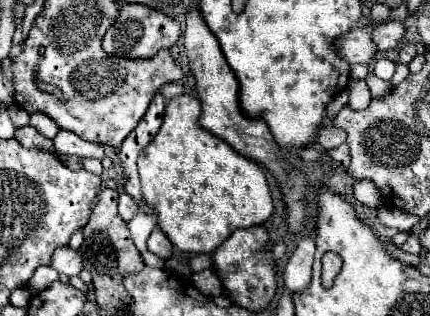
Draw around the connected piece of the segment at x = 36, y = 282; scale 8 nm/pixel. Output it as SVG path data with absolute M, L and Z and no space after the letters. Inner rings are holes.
M48 265L38 267L34 271L34 277L28 281L28 289L32 291L32 295L36 295L36 293L48 289L56 279L58 279L58 273L52 267L48 267Z

